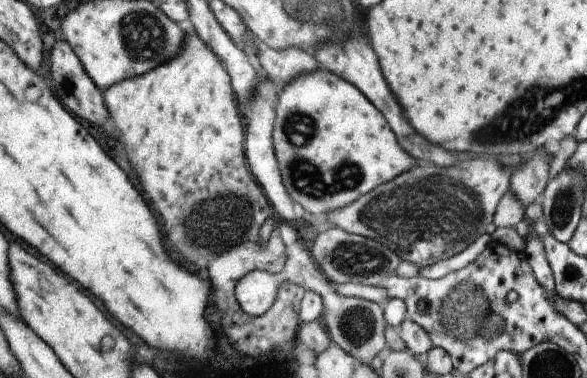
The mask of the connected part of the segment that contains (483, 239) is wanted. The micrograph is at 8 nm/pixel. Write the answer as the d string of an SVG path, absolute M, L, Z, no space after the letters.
M484 234L484 236L480 236L468 250L464 250L464 252L458 254L458 256L454 256L452 260L440 260L440 262L434 264L434 266L422 268L422 276L424 276L424 278L430 278L430 280L440 280L440 278L446 278L446 276L452 274L452 272L460 272L460 270L464 270L466 266L470 266L472 262L476 262L476 260L482 256L482 252L488 250L488 246L490 246L492 242L494 242L492 234Z

